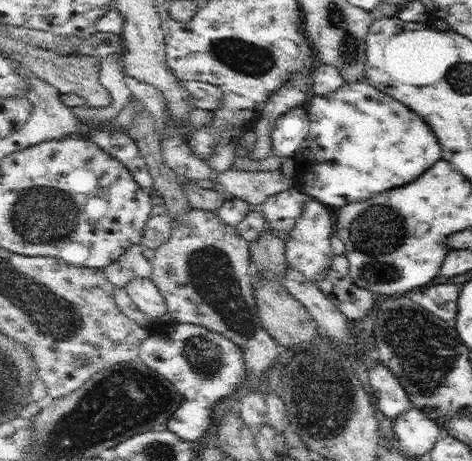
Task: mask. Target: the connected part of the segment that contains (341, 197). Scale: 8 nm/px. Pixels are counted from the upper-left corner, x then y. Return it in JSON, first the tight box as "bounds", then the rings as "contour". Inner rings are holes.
{"bounds":[293,82,442,210],"contour":[[[372,82],[346,83],[330,96],[313,95],[308,108],[312,116],[312,130],[308,141],[293,157],[296,162],[294,180],[312,198],[335,210],[400,188],[402,184],[422,176],[434,162],[442,158],[440,144],[430,126],[418,114],[408,110],[398,98],[380,90]]]}

